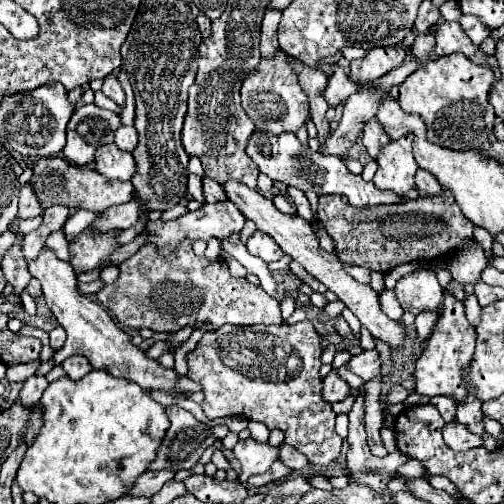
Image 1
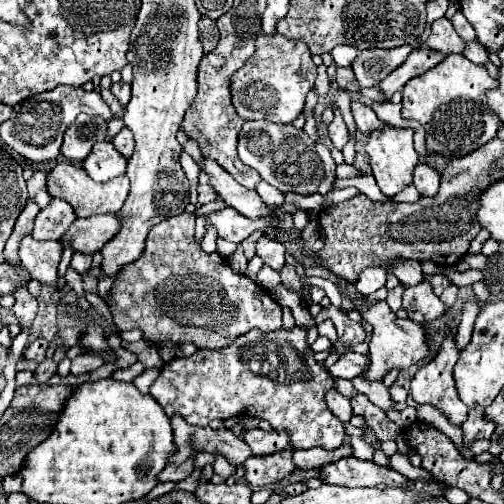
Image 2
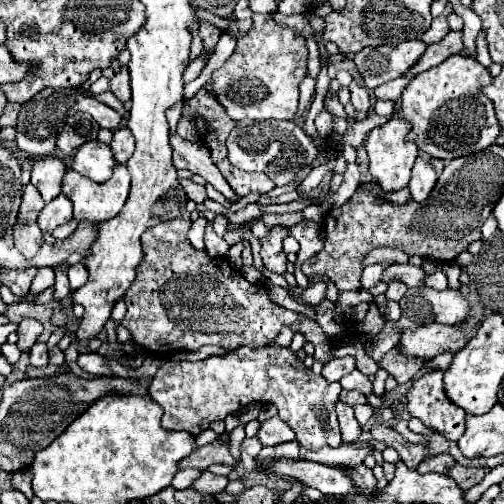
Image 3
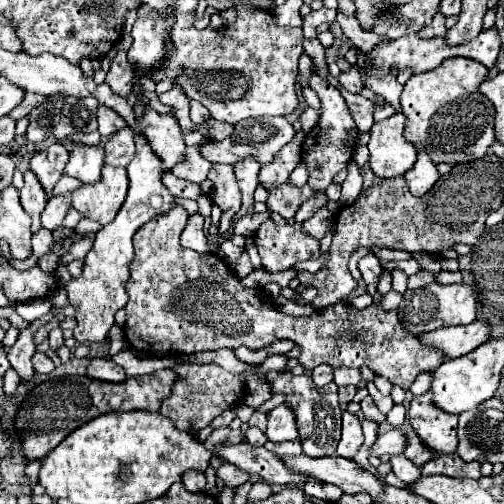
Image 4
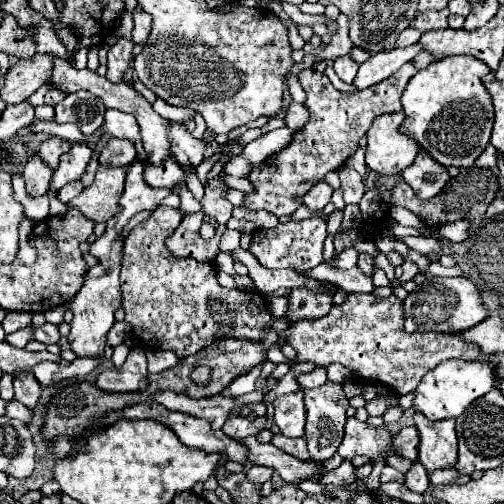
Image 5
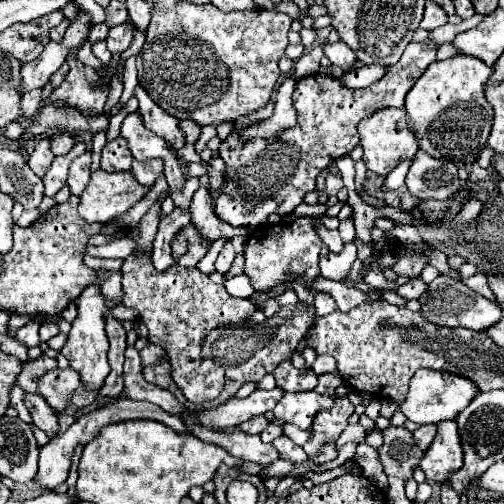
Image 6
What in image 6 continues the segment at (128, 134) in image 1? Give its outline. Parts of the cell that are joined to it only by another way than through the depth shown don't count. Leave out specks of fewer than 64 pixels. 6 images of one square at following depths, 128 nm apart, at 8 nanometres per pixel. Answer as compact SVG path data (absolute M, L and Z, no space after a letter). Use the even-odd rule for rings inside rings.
M118 136L116 140L108 142L102 150L102 162L100 168L106 172L124 172L130 170L132 166L132 154L128 152L126 140L122 136Z

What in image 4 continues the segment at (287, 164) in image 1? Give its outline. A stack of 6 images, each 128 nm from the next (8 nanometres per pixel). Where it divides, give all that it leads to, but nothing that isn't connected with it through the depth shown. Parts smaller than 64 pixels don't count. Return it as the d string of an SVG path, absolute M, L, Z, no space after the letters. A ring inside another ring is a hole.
M256 118L256 120L240 120L236 126L234 126L234 132L222 140L222 142L206 142L200 146L200 154L210 160L210 162L224 162L224 164L236 164L240 160L244 160L246 156L254 156L260 160L260 164L268 164L276 152L288 144L288 140L292 140L292 136L296 134L296 130L292 128L292 124L286 120L286 118Z

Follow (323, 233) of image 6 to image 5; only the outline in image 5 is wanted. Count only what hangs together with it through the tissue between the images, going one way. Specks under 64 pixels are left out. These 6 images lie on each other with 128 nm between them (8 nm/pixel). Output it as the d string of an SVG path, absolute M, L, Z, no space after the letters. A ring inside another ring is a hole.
M348 248L348 250L342 250L340 254L336 252L328 264L334 268L350 268L350 266L356 266L356 260L358 260L358 252L354 248Z

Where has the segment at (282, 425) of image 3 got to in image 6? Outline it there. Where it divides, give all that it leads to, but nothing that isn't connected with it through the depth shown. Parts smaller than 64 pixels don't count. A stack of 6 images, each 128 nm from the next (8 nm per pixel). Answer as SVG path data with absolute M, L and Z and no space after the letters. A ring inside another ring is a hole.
M294 392L284 394L280 404L274 408L274 416L278 420L286 420L288 424L296 424L302 430L308 430L318 412L334 406L334 398L330 394L318 392Z

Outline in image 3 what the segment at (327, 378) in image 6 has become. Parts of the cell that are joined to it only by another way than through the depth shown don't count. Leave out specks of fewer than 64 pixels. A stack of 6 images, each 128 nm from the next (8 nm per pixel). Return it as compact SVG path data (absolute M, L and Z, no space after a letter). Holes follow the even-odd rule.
M238 348L228 356L210 356L200 362L168 360L156 372L148 396L164 408L162 426L166 430L186 430L194 436L204 432L210 422L224 420L228 414L238 414L250 404L274 404L288 426L294 428L296 440L306 450L322 446L340 446L340 428L334 404L340 394L338 382L326 382L320 374L302 364L288 348Z

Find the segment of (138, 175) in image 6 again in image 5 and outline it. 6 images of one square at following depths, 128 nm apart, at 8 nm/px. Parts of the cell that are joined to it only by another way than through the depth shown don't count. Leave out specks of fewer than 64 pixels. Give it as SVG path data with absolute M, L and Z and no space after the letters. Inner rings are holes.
M166 156L160 166L152 166L146 162L144 166L144 182L152 188L172 188L172 184L178 184L184 180L184 170L172 160L172 156Z

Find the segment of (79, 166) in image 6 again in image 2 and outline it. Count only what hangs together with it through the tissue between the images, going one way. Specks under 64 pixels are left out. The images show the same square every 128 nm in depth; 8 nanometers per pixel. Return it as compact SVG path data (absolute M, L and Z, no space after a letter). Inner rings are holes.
M52 200L44 210L38 212L34 220L32 236L36 240L60 240L60 236L66 232L66 228L76 220L76 214L72 216L72 206L66 200Z

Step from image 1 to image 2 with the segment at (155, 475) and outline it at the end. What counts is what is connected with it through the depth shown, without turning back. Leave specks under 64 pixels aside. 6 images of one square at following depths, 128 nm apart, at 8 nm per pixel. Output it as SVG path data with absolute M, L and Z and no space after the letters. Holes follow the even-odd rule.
M188 458L188 460L182 462L182 464L168 464L168 466L164 468L164 472L160 474L160 482L168 482L168 480L178 482L178 480L184 480L184 478L188 478L194 470L196 470L194 458Z

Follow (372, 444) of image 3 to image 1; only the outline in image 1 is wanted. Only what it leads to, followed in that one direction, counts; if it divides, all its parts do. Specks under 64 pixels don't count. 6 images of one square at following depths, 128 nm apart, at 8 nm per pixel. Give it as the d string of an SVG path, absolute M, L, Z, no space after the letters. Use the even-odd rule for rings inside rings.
M288 444L280 446L280 460L292 470L302 470L302 468L308 466L308 458L302 452L298 452L296 448L288 446Z

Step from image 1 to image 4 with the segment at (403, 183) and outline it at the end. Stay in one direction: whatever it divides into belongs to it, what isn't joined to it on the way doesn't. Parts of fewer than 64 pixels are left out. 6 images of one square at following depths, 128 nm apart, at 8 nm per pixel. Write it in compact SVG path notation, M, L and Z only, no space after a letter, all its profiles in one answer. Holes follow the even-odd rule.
M398 112L382 122L374 122L370 130L368 164L378 178L400 176L416 162L416 148L402 134L404 122L406 116Z

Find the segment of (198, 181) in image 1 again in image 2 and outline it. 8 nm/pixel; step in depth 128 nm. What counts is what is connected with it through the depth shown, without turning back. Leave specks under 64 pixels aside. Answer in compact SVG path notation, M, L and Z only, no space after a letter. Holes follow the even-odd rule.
M186 152L182 154L182 170L186 172L186 178L190 180L190 184L198 184L198 174L200 174L200 166L192 160L192 156L188 156Z

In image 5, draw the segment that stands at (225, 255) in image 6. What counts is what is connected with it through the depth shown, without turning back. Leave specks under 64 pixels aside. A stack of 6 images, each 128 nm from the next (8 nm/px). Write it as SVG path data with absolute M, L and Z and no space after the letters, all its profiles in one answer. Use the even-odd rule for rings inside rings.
M227 229L220 240L220 252L232 252L240 245L241 233L237 230Z

